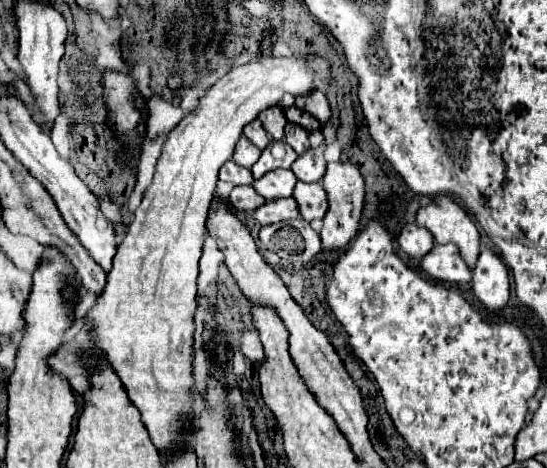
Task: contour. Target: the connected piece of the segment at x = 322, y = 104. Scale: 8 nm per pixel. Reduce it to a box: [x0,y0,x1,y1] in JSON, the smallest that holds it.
[296,90,330,126]

